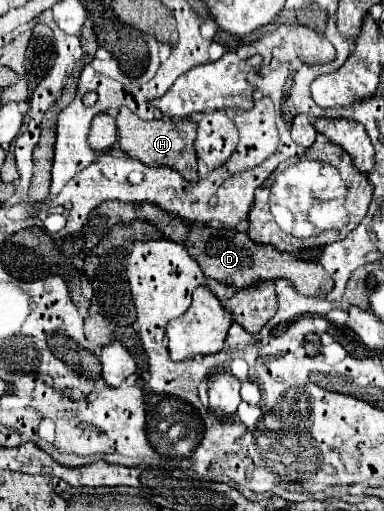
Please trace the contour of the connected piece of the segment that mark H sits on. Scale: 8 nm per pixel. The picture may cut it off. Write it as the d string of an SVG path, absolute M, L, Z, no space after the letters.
M126 106L120 108L116 116L116 128L118 128L118 144L120 148L130 156L140 160L146 166L170 166L172 170L180 172L180 176L188 182L198 180L198 164L196 164L196 150L194 150L194 138L196 138L196 124L190 120L140 120L132 110Z

